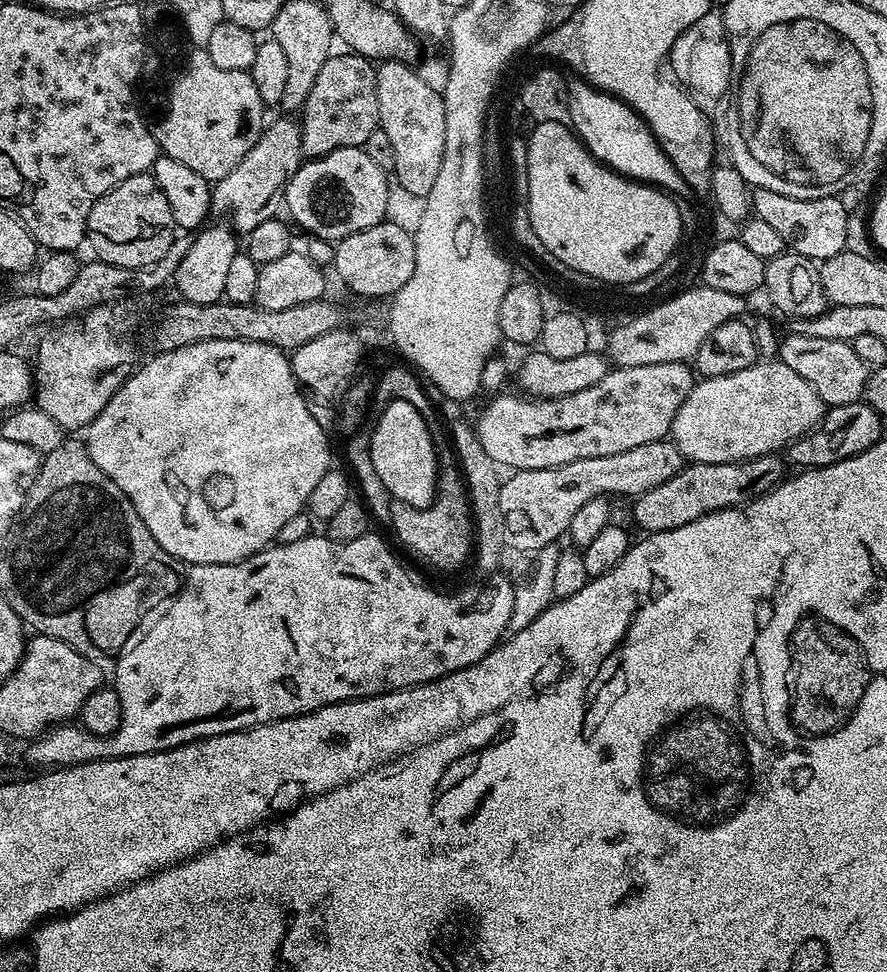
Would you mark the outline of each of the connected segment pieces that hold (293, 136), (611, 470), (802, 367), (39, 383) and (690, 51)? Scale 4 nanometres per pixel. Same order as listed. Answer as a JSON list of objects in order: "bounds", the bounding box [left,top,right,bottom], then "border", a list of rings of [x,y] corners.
[{"bounds":[212,119,300,234],"border":[[[284,119],[288,120],[276,120],[273,124],[271,121],[260,133],[258,142],[250,146],[246,158],[226,178],[212,184],[212,212],[227,218],[237,233],[246,234],[261,222],[273,219],[279,208],[281,211],[290,178],[300,168],[300,125],[295,119]]]},{"bounds":[498,438,686,554],"border":[[[671,438],[645,442],[642,446],[634,446],[634,450],[622,450],[622,454],[610,454],[598,458],[578,458],[578,462],[566,462],[566,466],[550,466],[542,470],[516,470],[507,477],[501,486],[501,494],[498,497],[498,514],[500,538],[503,547],[516,552],[528,552],[535,554],[541,548],[555,545],[559,536],[563,537],[570,526],[570,518],[586,502],[590,502],[598,496],[607,497],[608,492],[614,495],[629,496],[635,498],[646,494],[646,490],[654,490],[654,486],[662,486],[662,482],[670,482],[674,474],[685,467],[686,461],[680,455],[678,446]]]},{"bounds":[778,334,870,406],"border":[[[788,334],[780,340],[778,360],[779,363],[790,366],[794,374],[806,378],[806,382],[814,386],[814,390],[828,406],[861,399],[870,375],[870,369],[864,365],[862,358],[858,358],[858,354],[854,354],[852,345],[847,340]]]},{"bounds":[34,305,136,432],"border":[[[121,305],[96,307],[52,329],[38,344],[34,369],[34,402],[66,432],[83,431],[131,376],[136,360],[130,314]]]},{"bounds":[670,10,732,122],"border":[[[710,10],[686,29],[674,42],[670,63],[675,83],[688,92],[688,97],[713,122],[723,121],[730,111],[729,96],[732,87],[732,55],[724,17],[719,11]]]}]

